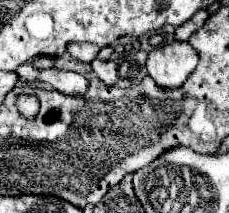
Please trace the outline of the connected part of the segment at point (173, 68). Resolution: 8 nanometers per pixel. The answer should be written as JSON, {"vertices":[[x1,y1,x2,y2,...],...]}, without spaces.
{"vertices":[[187,41,155,47,147,59,147,73,161,89,177,89,195,71,199,55]]}

